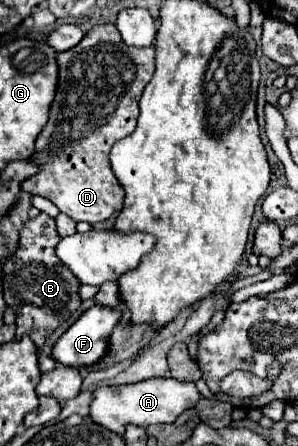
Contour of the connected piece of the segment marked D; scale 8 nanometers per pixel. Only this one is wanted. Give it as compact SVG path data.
M98 26L82 38L74 50L66 50L66 54L58 54L60 66L60 84L54 106L50 108L50 120L44 126L42 134L36 142L34 160L42 162L42 170L36 178L28 178L24 182L24 190L34 196L44 196L52 200L60 212L68 214L76 222L86 220L90 224L102 222L110 218L114 212L122 210L124 204L124 188L114 176L108 154L120 138L126 138L136 128L138 118L138 100L142 96L144 86L150 82L154 74L154 46L148 48L132 48L126 46L116 30L116 26Z

